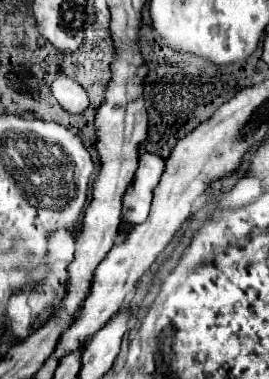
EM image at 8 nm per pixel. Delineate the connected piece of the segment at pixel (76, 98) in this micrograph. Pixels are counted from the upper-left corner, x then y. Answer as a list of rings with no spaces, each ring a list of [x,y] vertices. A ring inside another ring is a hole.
[[[58,75],[58,79],[52,83],[50,91],[58,99],[62,109],[66,109],[68,113],[78,115],[90,107],[90,97],[88,97],[86,89],[66,75]]]

